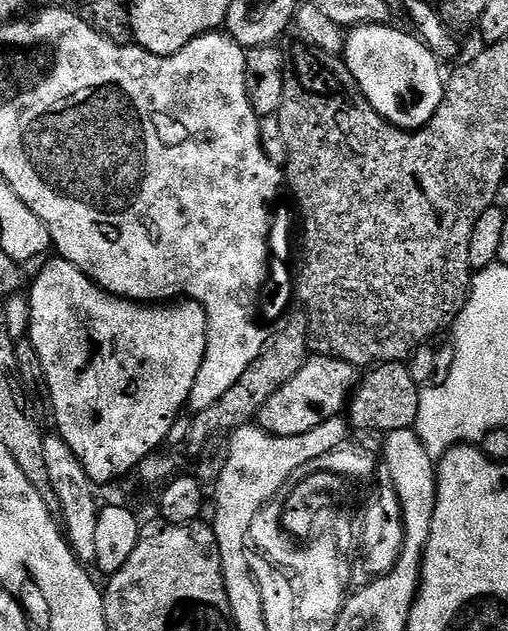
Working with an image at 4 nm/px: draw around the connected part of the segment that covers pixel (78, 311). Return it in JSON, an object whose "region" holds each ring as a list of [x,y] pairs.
{"region":[[[54,257],[51,263],[46,263],[42,267],[42,272],[33,276],[32,282],[28,288],[28,302],[30,305],[30,325],[28,328],[28,340],[30,339],[30,347],[32,351],[38,355],[38,361],[42,364],[44,373],[46,374],[47,389],[49,391],[48,403],[54,406],[54,419],[62,426],[62,435],[65,442],[73,449],[75,455],[78,456],[80,462],[82,462],[82,468],[86,470],[86,475],[89,477],[91,483],[95,485],[101,485],[101,483],[110,483],[113,479],[122,479],[126,474],[133,472],[137,469],[141,463],[146,460],[152,454],[155,454],[159,450],[158,447],[166,438],[170,435],[170,430],[174,427],[174,422],[178,419],[178,414],[181,413],[182,407],[184,408],[190,402],[190,394],[192,393],[192,385],[196,385],[196,373],[200,373],[200,365],[206,360],[206,334],[208,333],[208,321],[206,320],[206,311],[199,303],[194,302],[193,299],[183,298],[181,301],[166,301],[161,305],[151,305],[150,303],[139,303],[132,299],[122,299],[119,295],[110,295],[103,287],[99,287],[97,283],[94,283],[79,269],[76,265],[72,265],[68,260],[61,257]]]}

